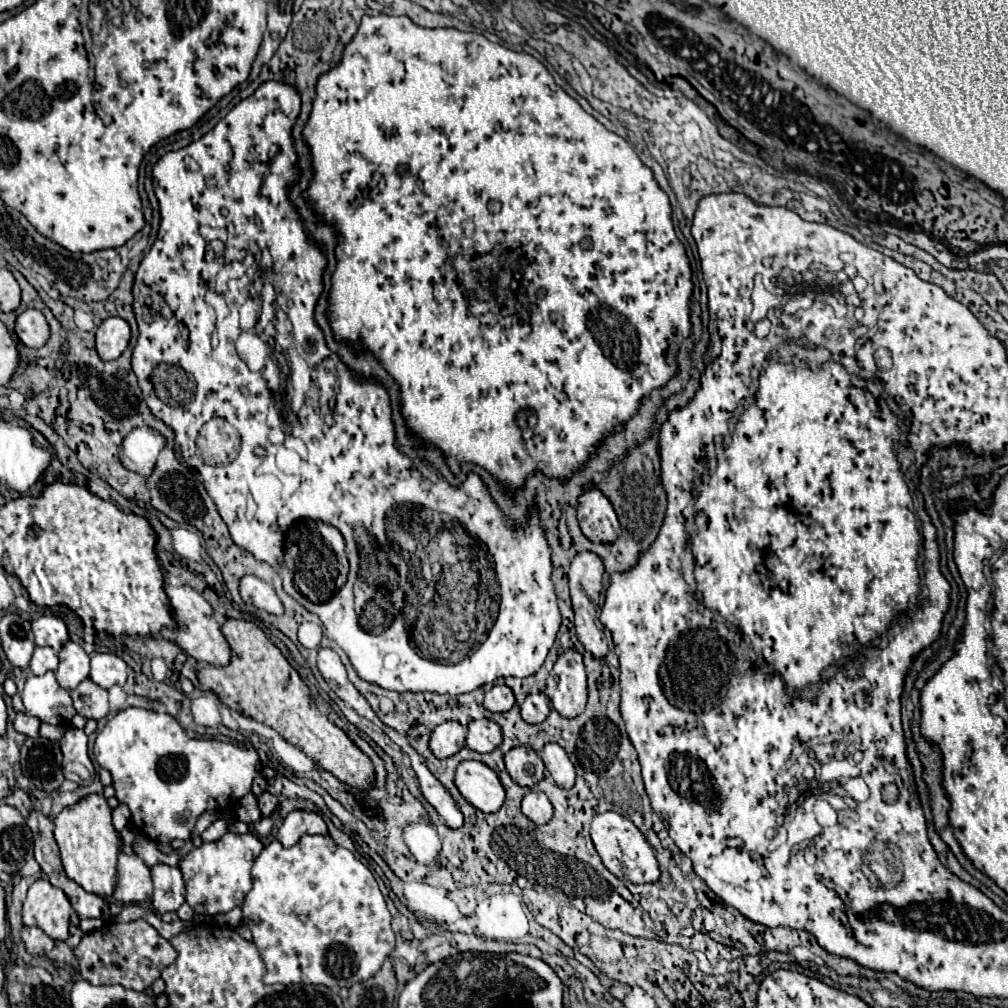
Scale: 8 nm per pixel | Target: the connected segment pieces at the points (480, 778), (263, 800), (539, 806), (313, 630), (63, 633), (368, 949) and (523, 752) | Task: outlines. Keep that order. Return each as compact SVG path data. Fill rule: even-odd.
M466 760L456 768L454 778L460 794L482 812L496 812L504 804L504 786L498 774L476 760Z
M264 792L260 798L258 798L258 808L262 812L262 816L270 816L278 806L278 798L272 796L270 792Z
M532 790L530 794L524 796L522 800L522 812L524 816L528 816L534 824L546 824L552 820L552 814L554 814L554 808L550 804L550 800L546 798L544 792L538 792L538 790Z
M306 622L298 630L298 640L304 648L318 648L322 640L322 628L314 622Z
M40 616L32 622L32 632L38 646L50 646L60 650L68 642L68 630L64 620L56 616Z
M302 836L298 844L290 846L290 848L284 848L278 840L272 840L264 850L262 854L254 860L254 866L252 866L252 890L244 896L244 904L242 904L242 912L244 912L244 922L250 926L252 930L252 938L254 938L254 944L258 946L258 952L260 952L260 958L264 960L266 964L266 976L264 976L264 984L322 984L322 986L328 986L328 988L344 988L344 986L352 986L356 982L364 982L368 978L372 978L382 962L388 958L388 954L392 952L394 948L394 932L390 928L390 922L392 922L392 916L386 908L386 902L384 902L384 896L378 888L378 882L372 874L372 870L368 866L364 866L350 850L338 846L330 836ZM296 914L306 914L306 922L294 918Z
M516 746L506 754L506 770L518 786L536 786L544 778L544 764L528 746Z

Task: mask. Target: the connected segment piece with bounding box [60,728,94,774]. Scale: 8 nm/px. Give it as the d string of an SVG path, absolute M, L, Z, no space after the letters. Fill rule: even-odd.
M68 728L60 740L60 748L64 754L64 764L80 762L90 770L90 774L94 774L94 766L88 758L88 736L84 734L84 730Z

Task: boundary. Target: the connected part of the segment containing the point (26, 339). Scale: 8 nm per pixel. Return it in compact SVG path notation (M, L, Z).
M26 310L16 320L16 336L28 348L42 348L50 338L50 326L40 310Z

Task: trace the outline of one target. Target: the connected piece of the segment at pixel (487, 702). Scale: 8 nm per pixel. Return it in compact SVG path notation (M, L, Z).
M494 684L484 696L484 708L488 708L490 712L506 712L514 704L514 694L506 684Z

